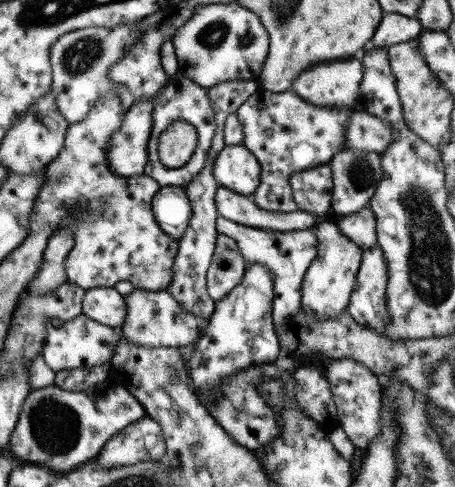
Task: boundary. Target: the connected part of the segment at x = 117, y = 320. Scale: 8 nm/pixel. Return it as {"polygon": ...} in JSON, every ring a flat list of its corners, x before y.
{"polygon":[[114,287,89,288,82,300,82,314,105,326,118,328,125,322,125,297]]}

